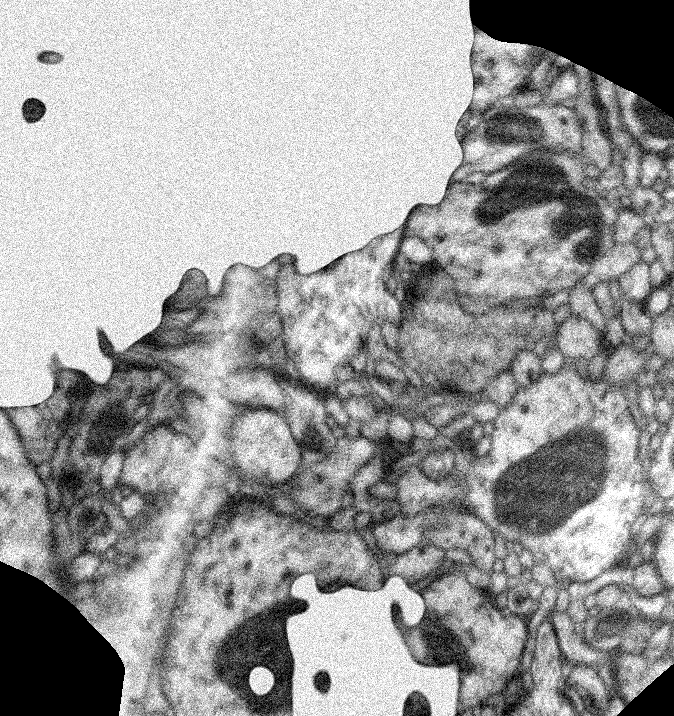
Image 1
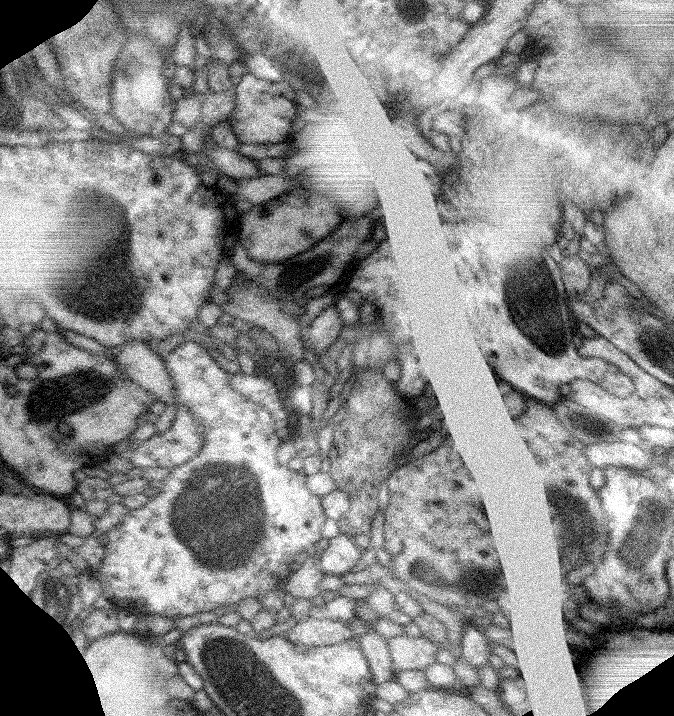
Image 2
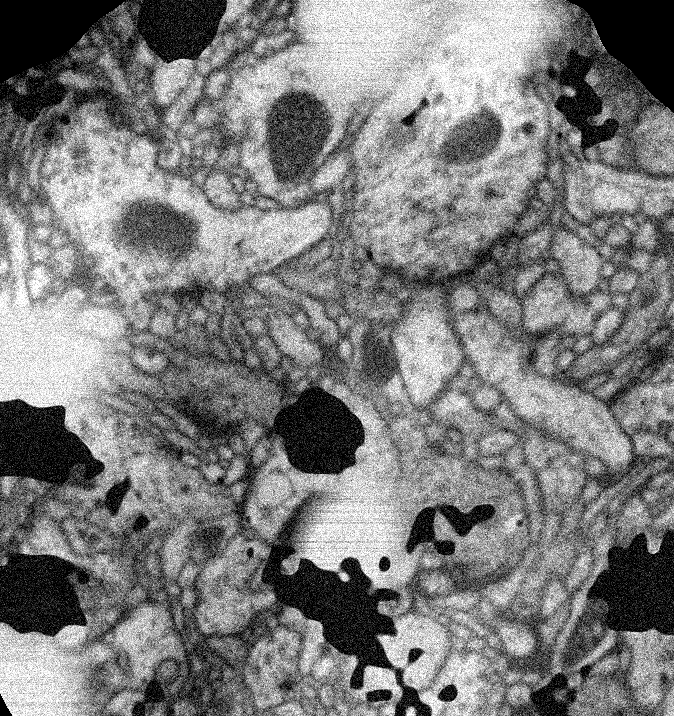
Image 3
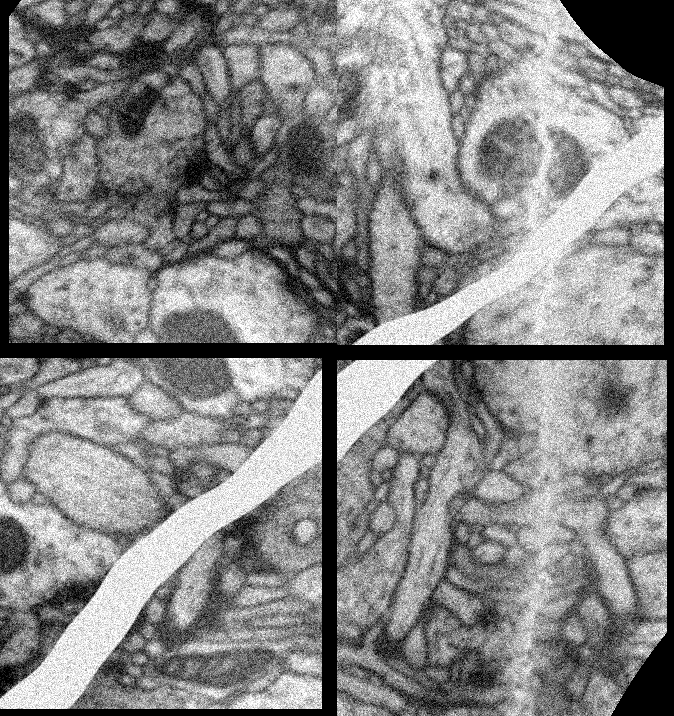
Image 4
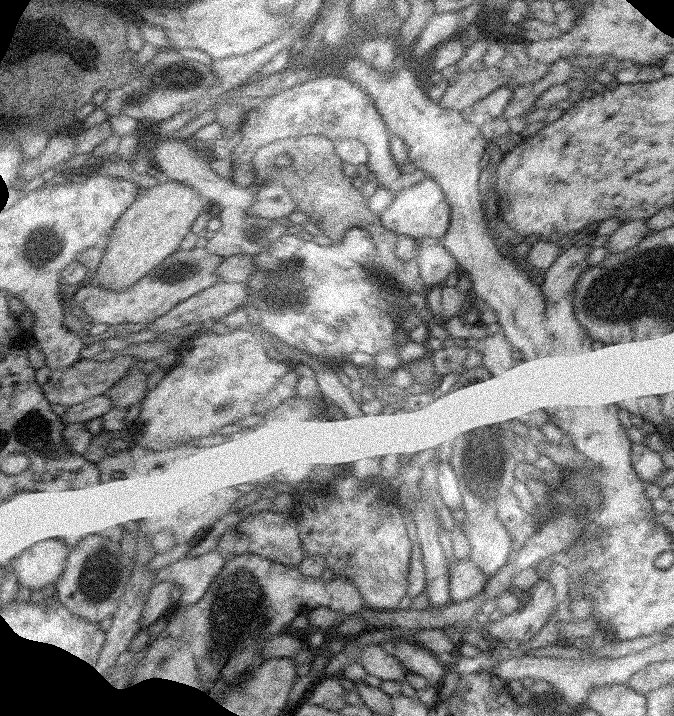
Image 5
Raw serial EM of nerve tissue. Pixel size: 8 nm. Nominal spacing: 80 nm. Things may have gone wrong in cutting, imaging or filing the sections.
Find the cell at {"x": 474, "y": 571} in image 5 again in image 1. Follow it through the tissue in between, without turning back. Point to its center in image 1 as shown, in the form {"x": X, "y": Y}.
{"x": 576, "y": 339}

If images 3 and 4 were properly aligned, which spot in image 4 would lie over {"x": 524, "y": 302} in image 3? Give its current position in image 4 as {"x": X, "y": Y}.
{"x": 492, "y": 474}

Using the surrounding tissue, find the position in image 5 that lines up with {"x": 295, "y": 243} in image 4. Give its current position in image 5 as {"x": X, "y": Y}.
{"x": 427, "y": 355}

